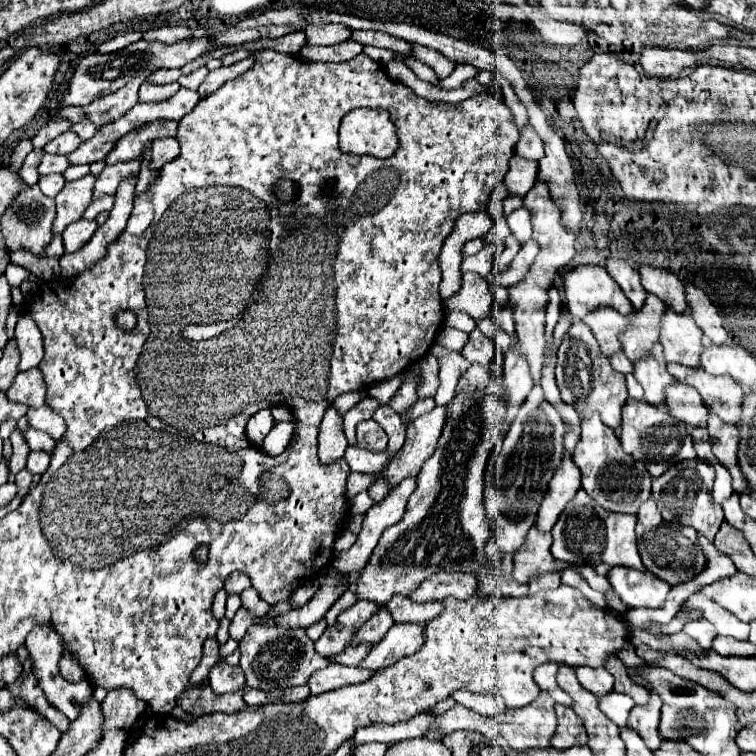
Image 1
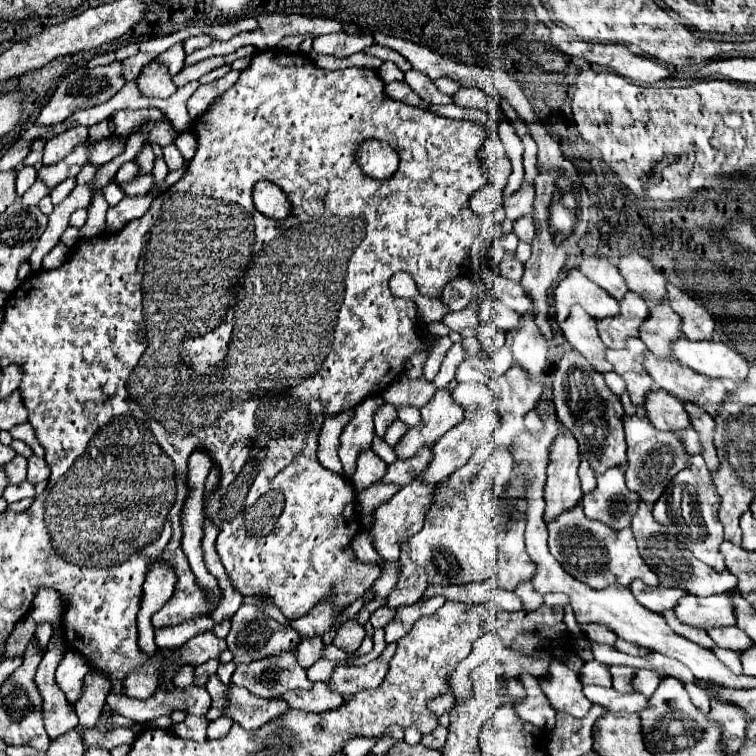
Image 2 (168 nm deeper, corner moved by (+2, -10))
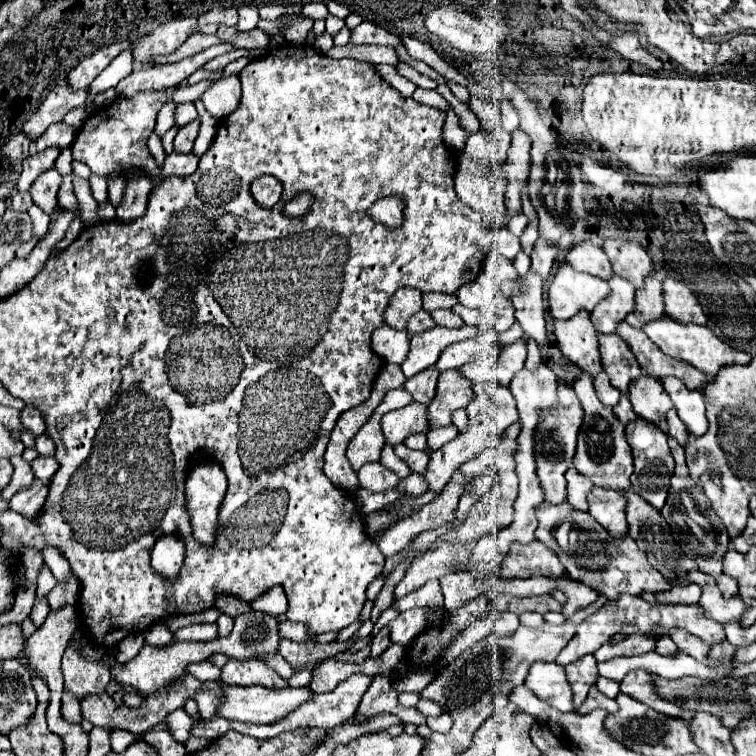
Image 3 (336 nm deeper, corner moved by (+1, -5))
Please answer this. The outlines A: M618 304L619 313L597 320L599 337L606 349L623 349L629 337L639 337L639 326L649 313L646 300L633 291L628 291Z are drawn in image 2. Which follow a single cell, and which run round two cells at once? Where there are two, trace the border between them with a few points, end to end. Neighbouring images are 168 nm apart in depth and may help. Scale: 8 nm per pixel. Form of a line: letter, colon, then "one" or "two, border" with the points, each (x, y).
A: one

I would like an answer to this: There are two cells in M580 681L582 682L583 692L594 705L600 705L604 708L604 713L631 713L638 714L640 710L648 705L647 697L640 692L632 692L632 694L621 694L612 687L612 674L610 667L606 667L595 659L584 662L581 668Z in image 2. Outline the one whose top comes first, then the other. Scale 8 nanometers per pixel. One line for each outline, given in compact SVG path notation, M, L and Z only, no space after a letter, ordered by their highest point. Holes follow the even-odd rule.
M595 659L584 662L581 668L580 681L582 685L599 685L603 688L612 687L610 667L606 667Z
M587 685L583 687L583 692L592 704L603 707L604 713L638 714L648 705L647 697L637 691L632 694L621 694L613 687Z

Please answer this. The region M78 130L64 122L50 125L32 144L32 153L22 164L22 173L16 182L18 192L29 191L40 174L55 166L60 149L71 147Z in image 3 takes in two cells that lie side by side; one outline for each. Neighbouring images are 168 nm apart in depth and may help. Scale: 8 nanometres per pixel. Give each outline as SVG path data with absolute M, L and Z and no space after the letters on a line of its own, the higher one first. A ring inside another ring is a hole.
M64 122L50 125L40 137L33 141L32 149L35 152L44 151L48 147L58 147L60 149L71 147L77 136L78 130Z
M48 147L44 151L35 152L32 151L22 164L22 173L16 182L16 188L18 192L29 191L30 186L40 174L47 172L48 169L55 166L55 161L60 153L58 147Z

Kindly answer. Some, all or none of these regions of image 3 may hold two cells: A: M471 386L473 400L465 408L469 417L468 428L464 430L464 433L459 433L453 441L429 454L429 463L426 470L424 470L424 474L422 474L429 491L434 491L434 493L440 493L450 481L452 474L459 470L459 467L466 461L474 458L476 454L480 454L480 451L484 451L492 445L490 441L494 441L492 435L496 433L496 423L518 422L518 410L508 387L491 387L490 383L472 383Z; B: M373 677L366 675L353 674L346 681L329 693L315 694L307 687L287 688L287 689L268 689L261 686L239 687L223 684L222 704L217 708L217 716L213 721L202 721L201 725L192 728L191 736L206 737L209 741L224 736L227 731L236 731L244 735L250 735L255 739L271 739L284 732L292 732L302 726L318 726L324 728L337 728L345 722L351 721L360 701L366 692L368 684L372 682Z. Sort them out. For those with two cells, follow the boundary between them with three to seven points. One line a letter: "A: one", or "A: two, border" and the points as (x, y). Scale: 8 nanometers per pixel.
A: one
B: two, border (315, 696), (304, 701), (286, 716), (275, 722), (256, 723), (216, 716)

